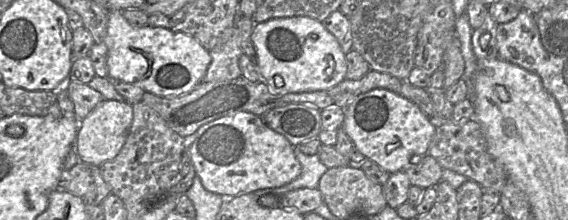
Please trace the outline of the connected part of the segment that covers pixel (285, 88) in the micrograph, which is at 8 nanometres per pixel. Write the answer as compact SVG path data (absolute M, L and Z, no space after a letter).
M307 16L273 18L255 23L251 38L261 79L272 93L326 90L346 79L345 54L321 21Z

